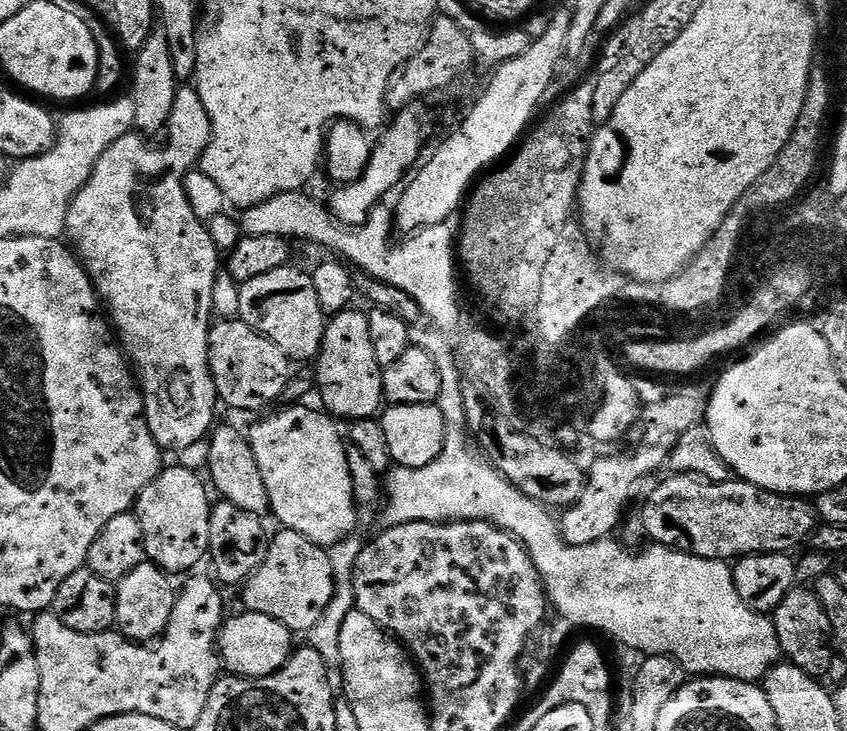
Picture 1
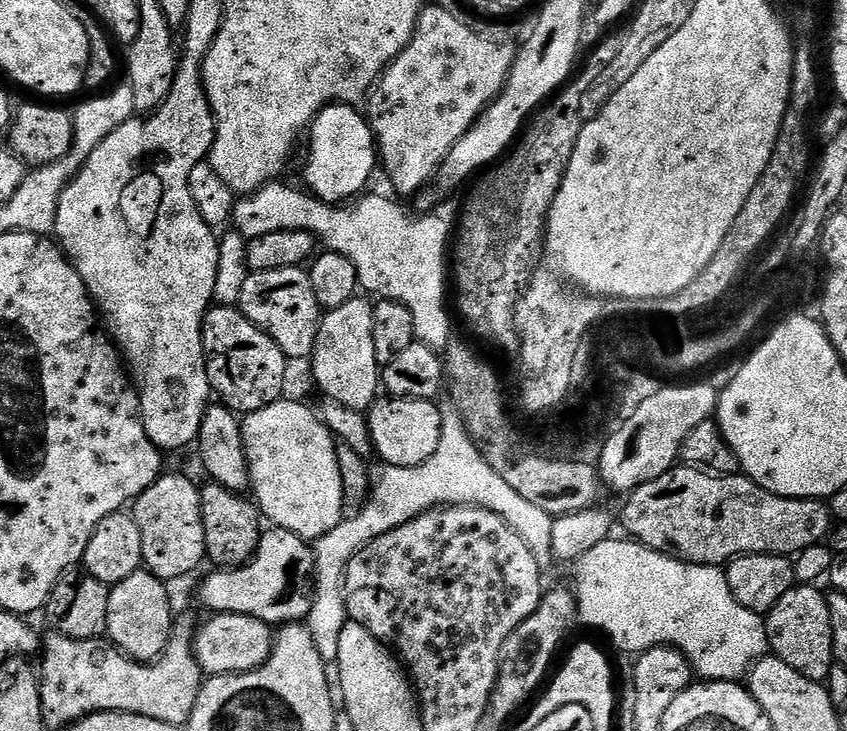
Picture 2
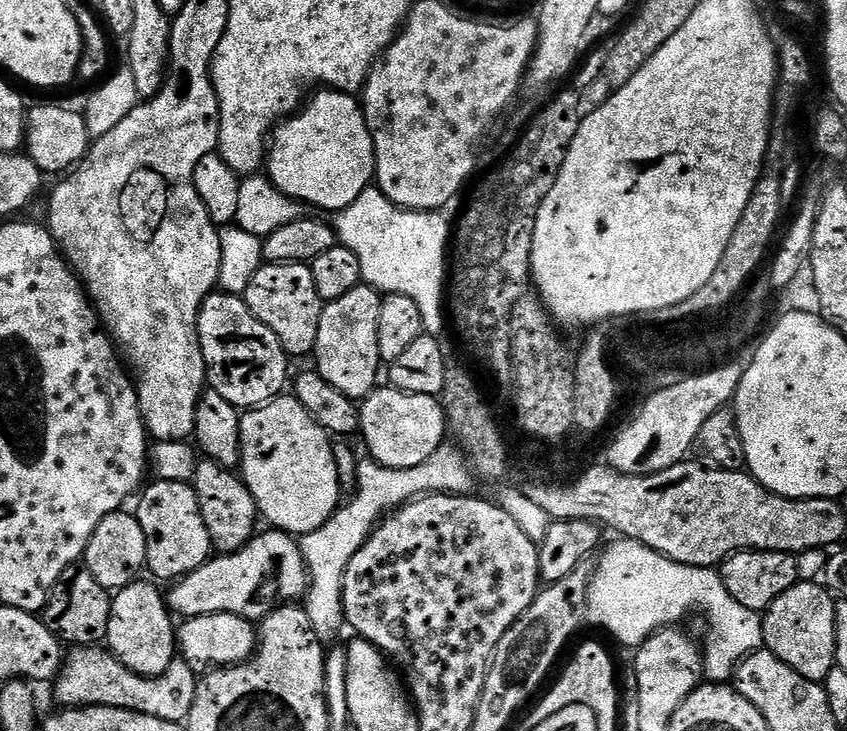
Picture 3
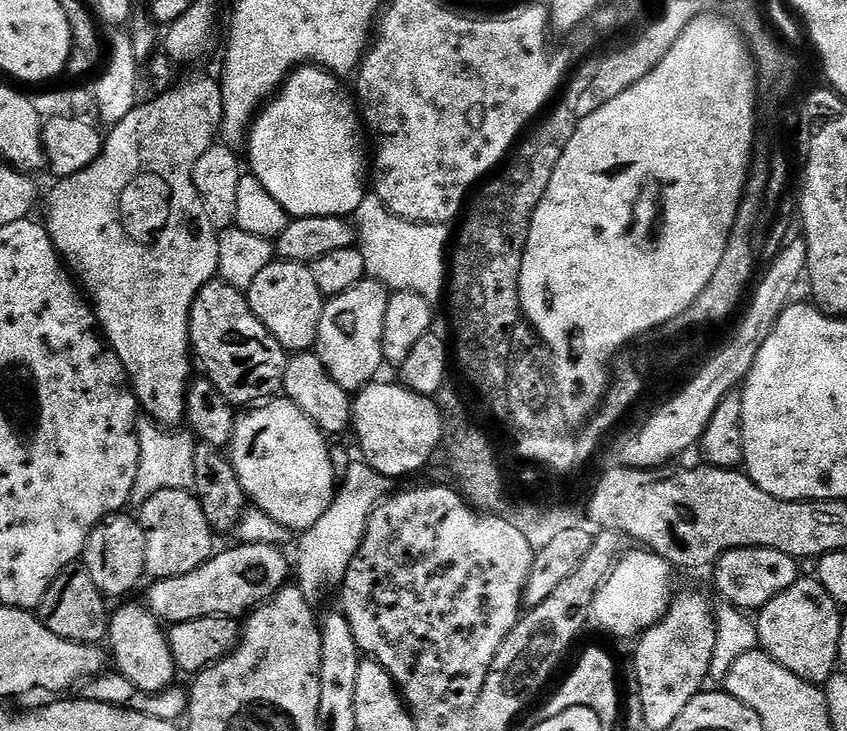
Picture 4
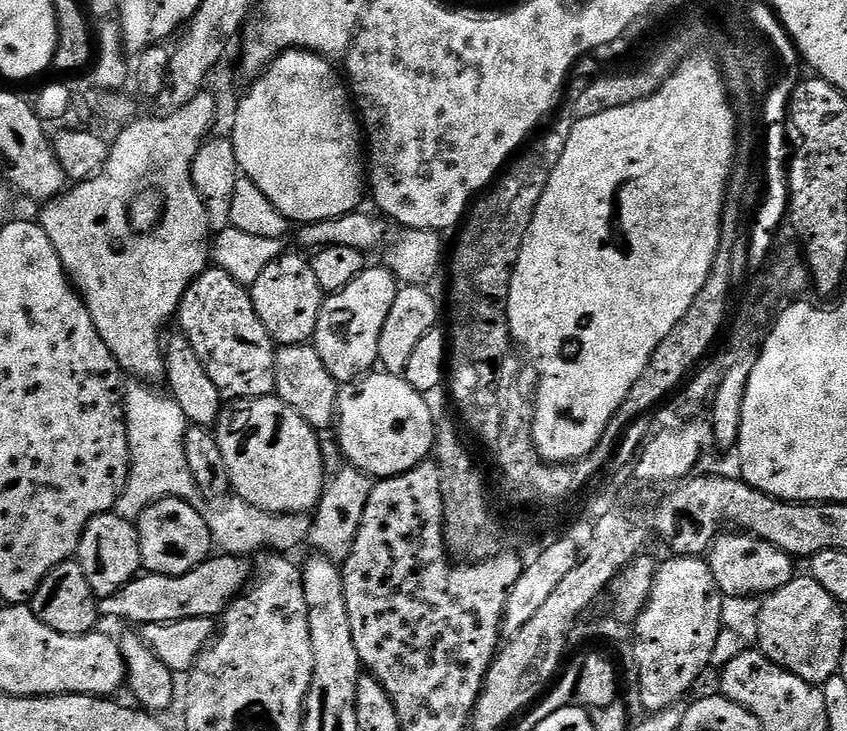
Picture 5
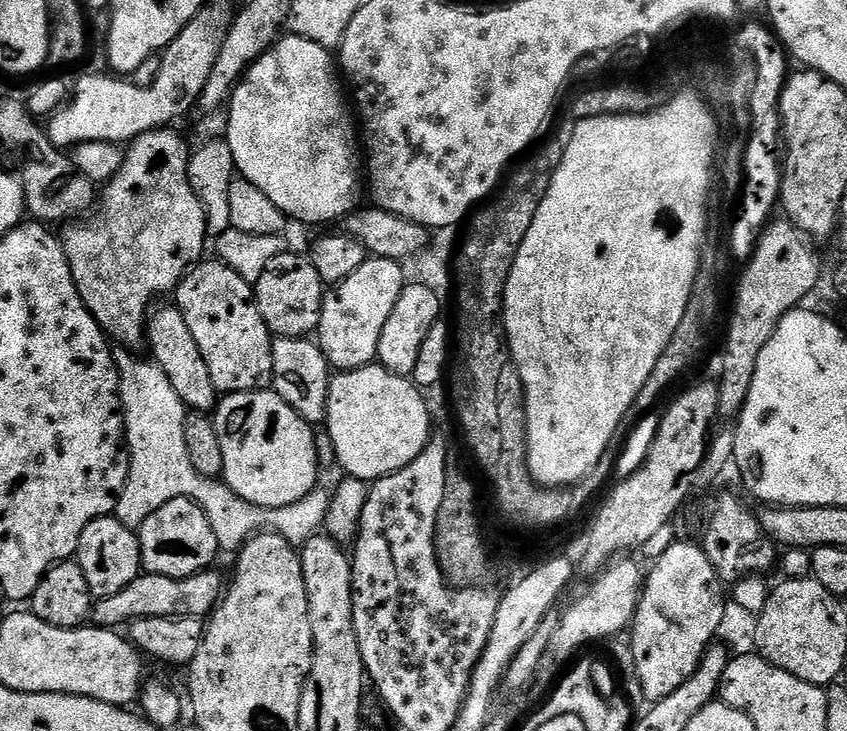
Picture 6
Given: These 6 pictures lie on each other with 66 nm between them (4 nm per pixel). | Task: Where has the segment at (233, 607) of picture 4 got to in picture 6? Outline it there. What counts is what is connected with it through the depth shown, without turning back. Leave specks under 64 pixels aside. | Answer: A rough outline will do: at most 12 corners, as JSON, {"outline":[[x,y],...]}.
{"outline":[[216,570],[185,580],[142,574],[96,600],[91,623],[204,618],[222,595]]}

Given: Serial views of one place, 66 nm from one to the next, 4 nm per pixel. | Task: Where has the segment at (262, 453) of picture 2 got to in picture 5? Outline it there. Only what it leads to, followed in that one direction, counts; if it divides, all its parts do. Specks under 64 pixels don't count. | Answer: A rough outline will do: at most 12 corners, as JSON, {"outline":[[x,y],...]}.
{"outline":[[279,396],[237,400],[214,431],[232,492],[308,514],[321,437]]}

